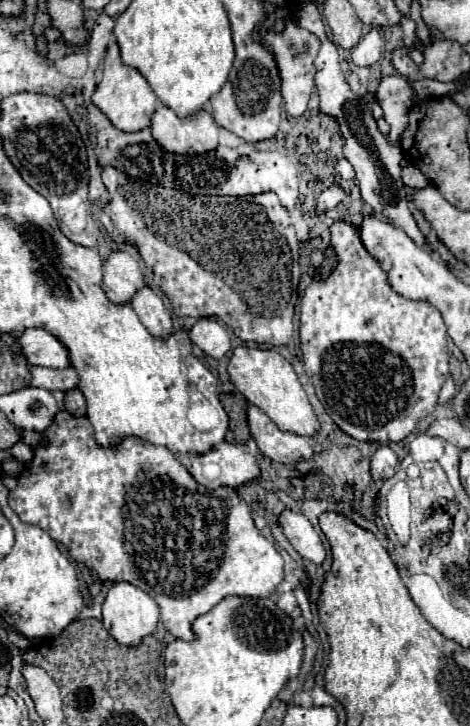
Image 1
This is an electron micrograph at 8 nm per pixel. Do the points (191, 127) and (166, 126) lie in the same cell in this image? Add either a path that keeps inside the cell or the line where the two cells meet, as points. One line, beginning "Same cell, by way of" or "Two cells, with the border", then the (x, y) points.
Same cell, by way of (178, 128)

